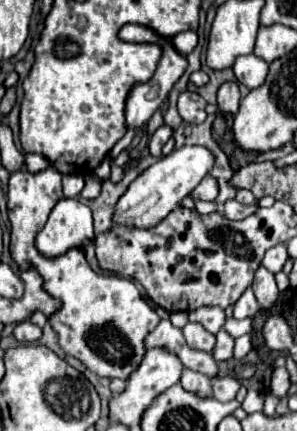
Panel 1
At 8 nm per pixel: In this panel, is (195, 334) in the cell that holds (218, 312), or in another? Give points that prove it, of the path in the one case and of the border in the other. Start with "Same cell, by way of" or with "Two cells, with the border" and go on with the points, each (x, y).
Two cells, with the border (186, 320), (200, 323), (201, 326), (205, 327), (205, 330), (210, 331), (210, 333), (213, 333), (216, 336)

